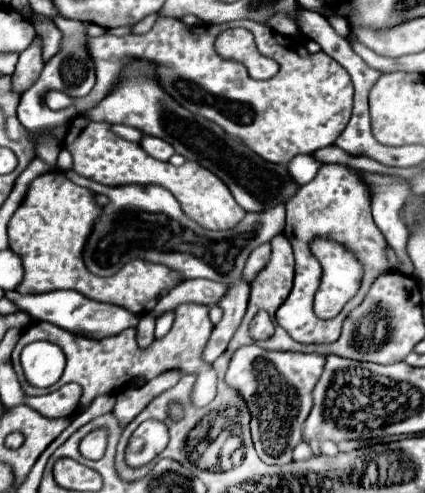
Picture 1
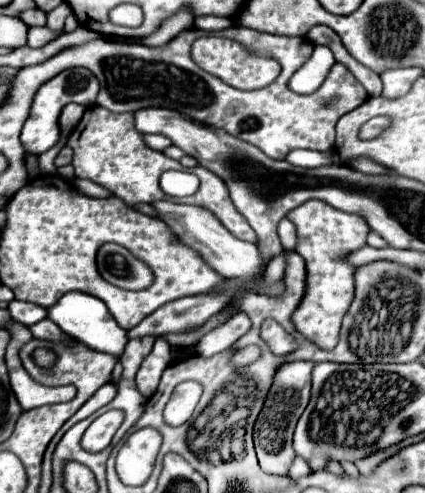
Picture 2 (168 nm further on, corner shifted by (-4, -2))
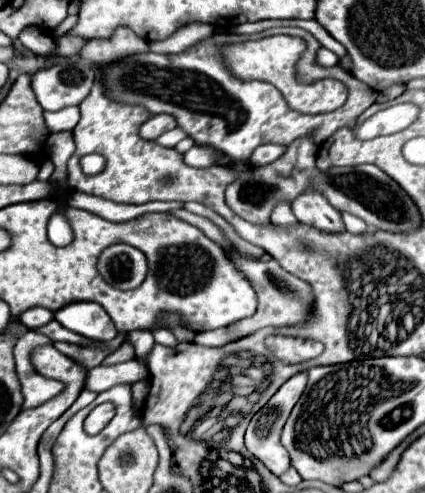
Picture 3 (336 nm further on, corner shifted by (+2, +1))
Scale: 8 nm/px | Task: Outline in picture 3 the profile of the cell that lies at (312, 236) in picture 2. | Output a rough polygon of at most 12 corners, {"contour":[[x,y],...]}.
{"contour":[[318,192],[292,202],[298,222],[328,234],[346,226],[338,210]]}

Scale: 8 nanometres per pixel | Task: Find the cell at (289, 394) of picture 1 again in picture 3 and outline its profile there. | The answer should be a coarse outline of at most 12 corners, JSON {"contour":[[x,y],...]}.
{"contour":[[288,378],[246,430],[246,448],[272,474],[290,468],[280,432],[306,388]]}

